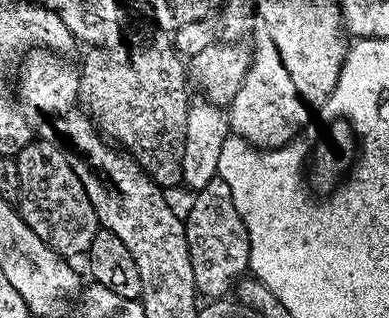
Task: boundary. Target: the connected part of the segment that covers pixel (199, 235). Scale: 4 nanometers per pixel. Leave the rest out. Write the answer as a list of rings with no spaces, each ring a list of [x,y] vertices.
[[[216,178],[204,185],[199,192],[193,193],[192,199],[194,201],[190,204],[190,213],[185,213],[184,223],[188,254],[192,258],[194,287],[197,288],[199,297],[222,298],[249,269],[248,230],[242,224],[236,202],[232,202],[232,190],[228,190],[228,182]]]

